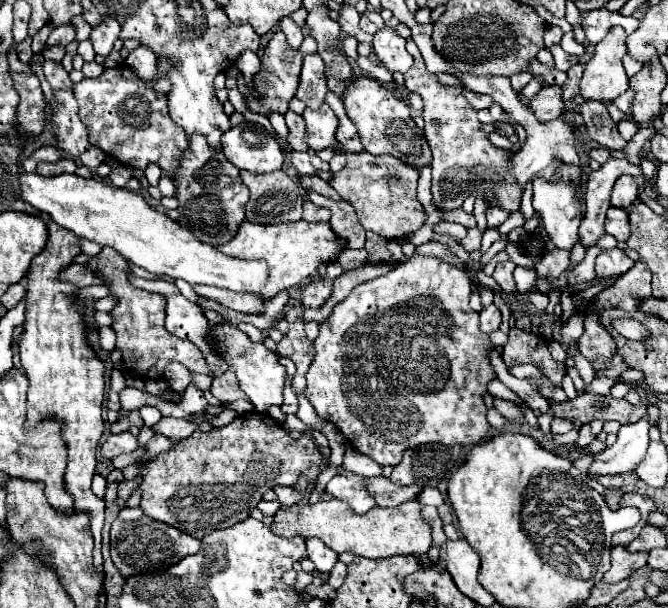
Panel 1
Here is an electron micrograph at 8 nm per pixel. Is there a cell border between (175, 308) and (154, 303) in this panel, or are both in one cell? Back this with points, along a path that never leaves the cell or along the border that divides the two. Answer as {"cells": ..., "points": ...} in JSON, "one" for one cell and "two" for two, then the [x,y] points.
{"cells":"two","points":[[133,285],[148,292],[157,292],[164,295],[166,299],[165,327],[167,331],[179,336],[181,339],[194,343]]}

